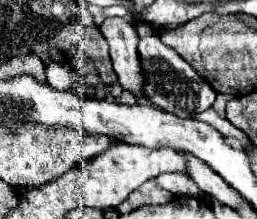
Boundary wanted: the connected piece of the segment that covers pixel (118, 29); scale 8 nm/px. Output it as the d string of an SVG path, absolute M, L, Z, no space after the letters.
M106 18L100 30L110 44L114 72L118 74L122 90L132 92L138 104L150 104L144 92L146 78L142 76L142 66L138 64L138 34L134 26L124 18Z

